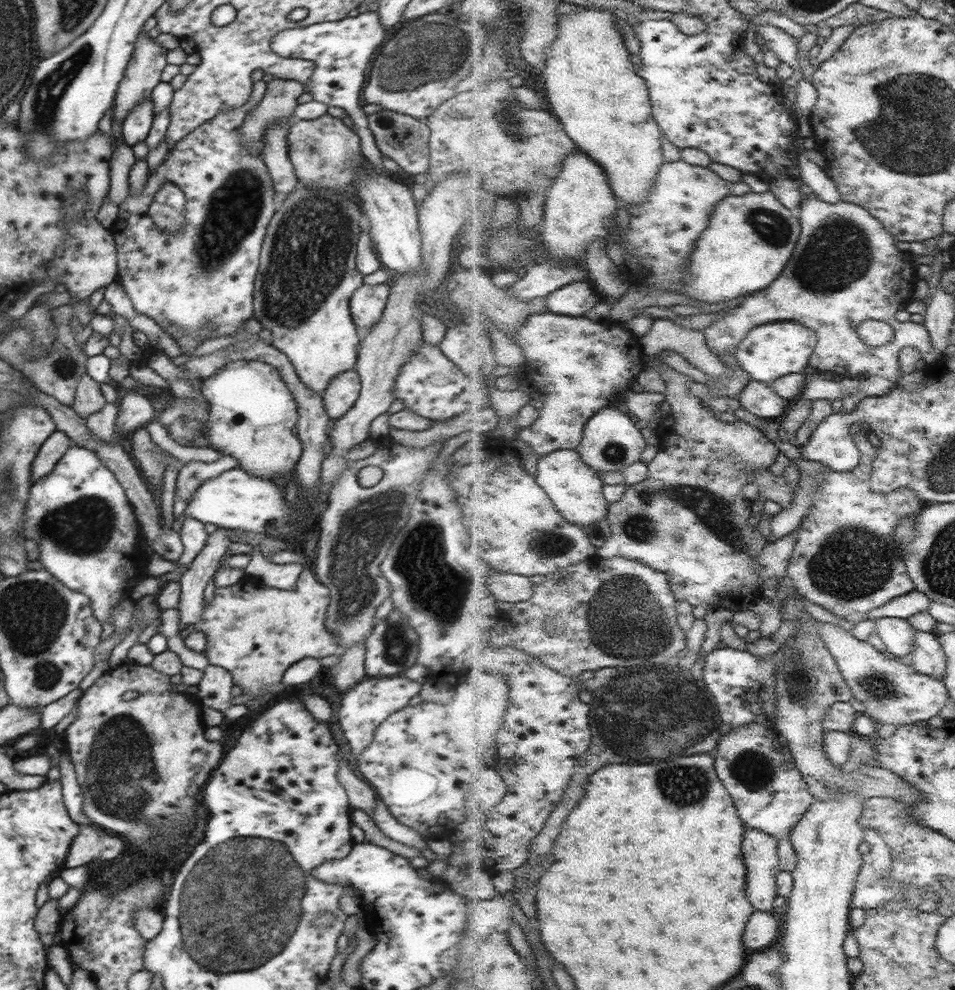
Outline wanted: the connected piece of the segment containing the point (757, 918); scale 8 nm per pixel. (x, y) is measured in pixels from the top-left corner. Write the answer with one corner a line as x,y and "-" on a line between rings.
757,910
749,926
746,932
746,944
750,952
772,946
780,934
780,921
776,915
772,914
772,911

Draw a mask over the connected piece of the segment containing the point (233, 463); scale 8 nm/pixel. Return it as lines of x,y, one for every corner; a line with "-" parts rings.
222,455
216,462
190,461
181,466
176,482
176,494
179,495
185,503
194,495
194,491
204,483
204,481
218,476
225,470
240,468
238,460
231,456

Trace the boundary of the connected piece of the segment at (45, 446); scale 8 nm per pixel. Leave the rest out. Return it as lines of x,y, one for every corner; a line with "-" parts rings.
54,431
43,443
38,450
38,454
34,457
30,475
30,484
38,482
40,478
48,476
58,460
70,448
72,440
65,432

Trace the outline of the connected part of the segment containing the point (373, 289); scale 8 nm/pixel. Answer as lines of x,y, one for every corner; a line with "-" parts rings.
388,284
363,285
350,298
349,311
357,327
370,329
380,318
386,307
391,287

